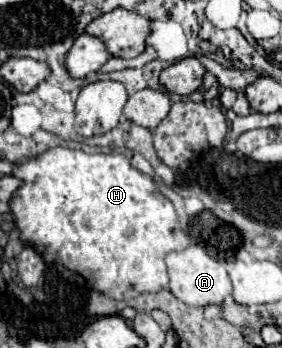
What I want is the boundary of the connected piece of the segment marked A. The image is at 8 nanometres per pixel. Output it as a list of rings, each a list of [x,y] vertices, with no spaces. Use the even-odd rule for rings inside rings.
[[[195,243],[179,253],[169,253],[165,257],[167,263],[167,271],[169,271],[169,289],[171,293],[181,299],[187,305],[219,305],[227,295],[231,295],[231,279],[225,271],[225,267],[213,259],[211,255],[207,255],[205,247],[201,243]]]

